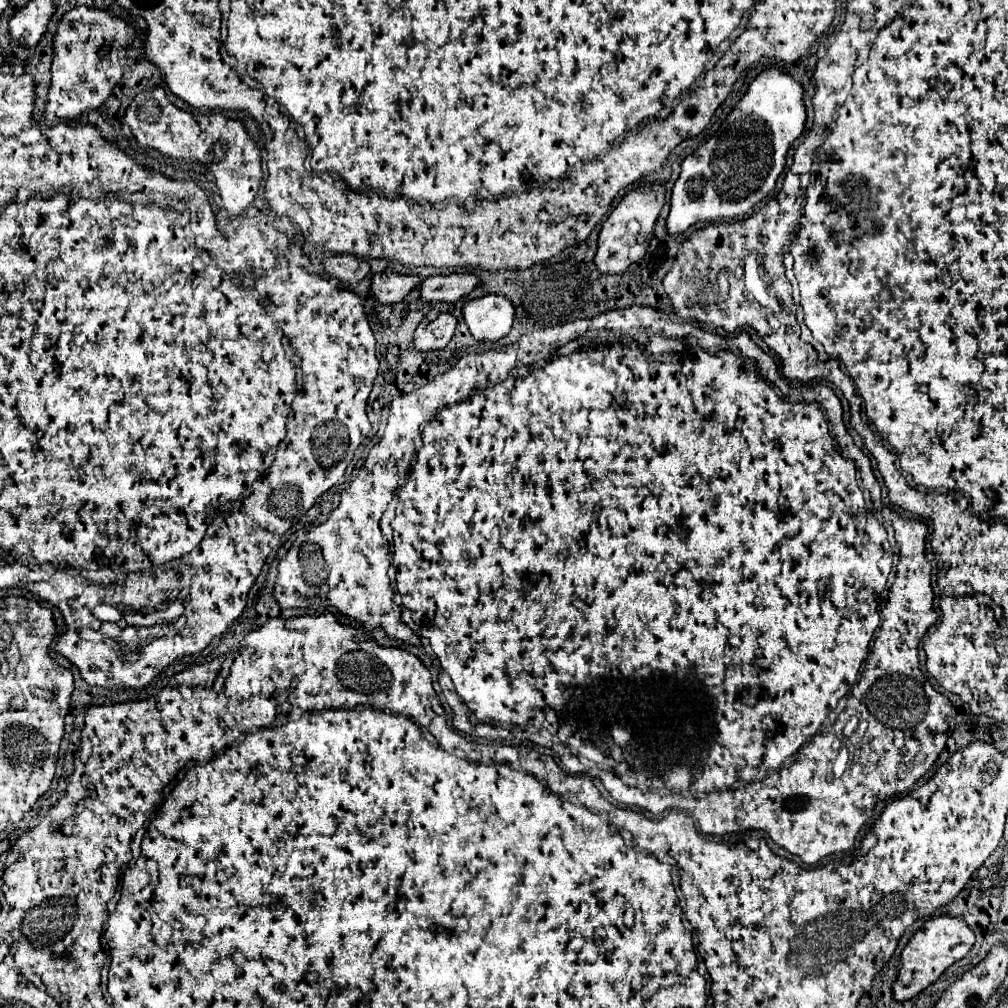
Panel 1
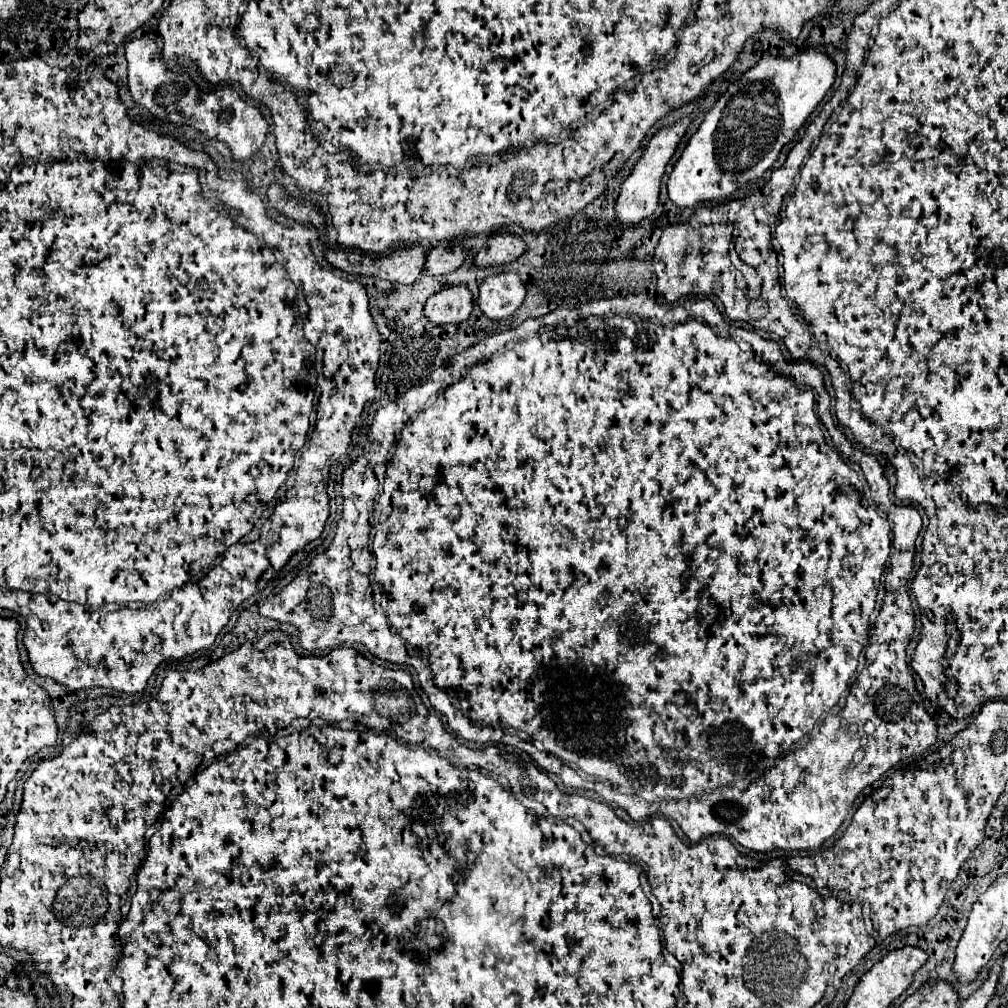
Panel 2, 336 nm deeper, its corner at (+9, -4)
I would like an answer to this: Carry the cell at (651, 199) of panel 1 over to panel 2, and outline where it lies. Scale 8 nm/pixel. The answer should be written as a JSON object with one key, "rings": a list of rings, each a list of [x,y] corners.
{"rings":[[[685,116],[681,120],[677,120],[673,126],[665,126],[661,128],[657,134],[653,134],[653,138],[649,140],[645,152],[641,154],[641,158],[637,160],[637,164],[633,166],[629,178],[623,182],[621,186],[621,192],[619,192],[619,198],[617,198],[617,218],[621,222],[629,222],[629,224],[639,224],[643,218],[651,216],[653,210],[657,208],[657,202],[659,202],[659,188],[661,188],[661,178],[665,174],[665,168],[669,164],[669,160],[673,158],[683,134],[687,132],[691,124],[691,118]]]}

